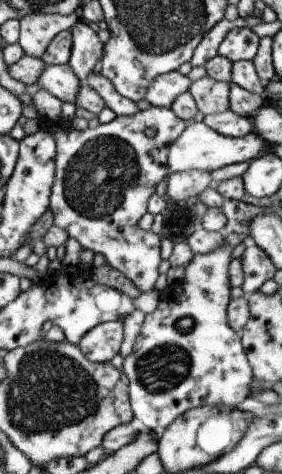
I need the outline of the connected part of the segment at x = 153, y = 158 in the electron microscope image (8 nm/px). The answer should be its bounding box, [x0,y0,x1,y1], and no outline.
[48,107,186,293]

